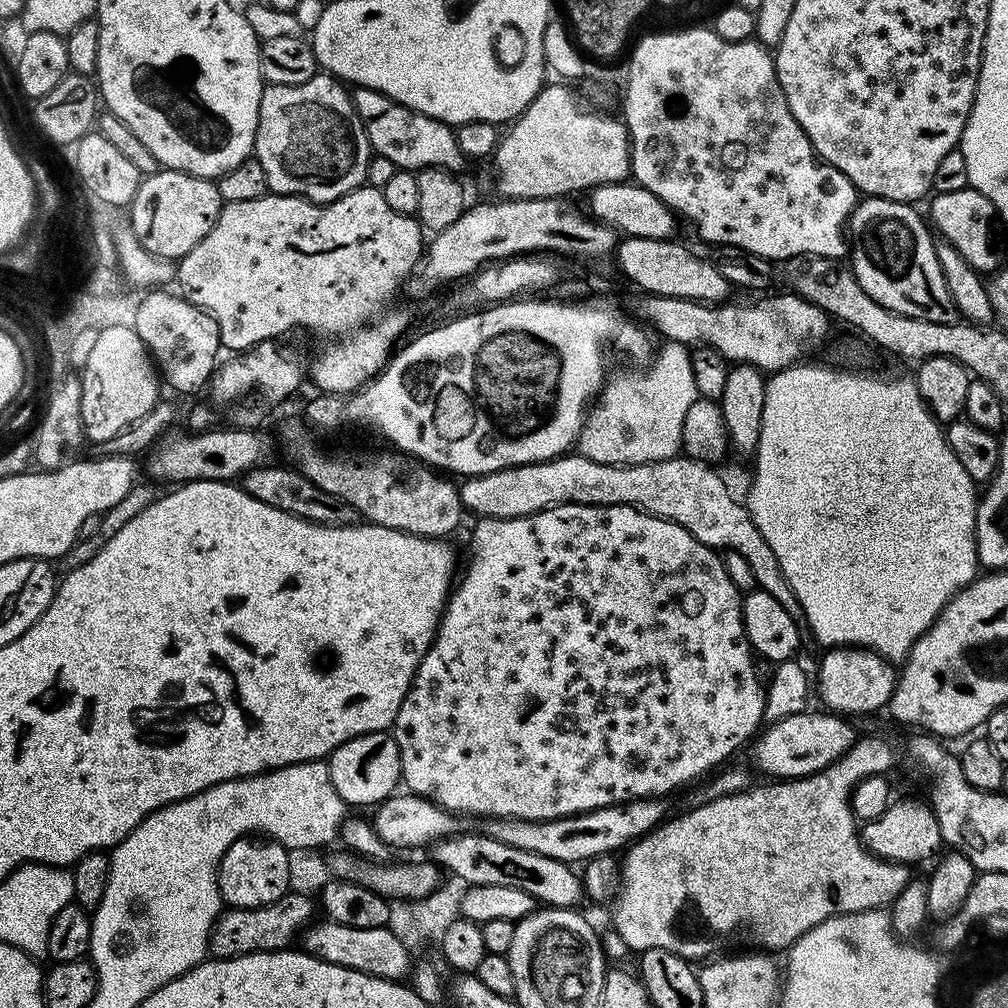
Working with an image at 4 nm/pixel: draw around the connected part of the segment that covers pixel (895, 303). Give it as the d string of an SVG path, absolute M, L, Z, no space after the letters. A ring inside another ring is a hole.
M869 196L857 203L852 211L846 228L850 233L850 271L858 278L862 290L874 298L886 310L893 314L902 314L906 318L918 318L930 322L953 323L958 313L946 278L943 277L942 266L936 253L937 241L932 241L928 233L929 225L915 212L911 203L903 200L887 200L881 196Z

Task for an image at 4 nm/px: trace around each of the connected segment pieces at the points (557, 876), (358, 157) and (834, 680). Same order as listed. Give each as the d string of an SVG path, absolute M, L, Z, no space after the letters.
M452 834L435 841L431 859L441 869L451 875L464 878L469 886L473 884L493 884L494 886L514 886L526 890L541 905L550 908L576 908L584 888L581 879L573 869L561 860L546 858L530 850L518 850L493 839L492 836L460 836Z
M317 74L298 86L268 84L258 110L254 159L262 162L269 189L282 196L302 196L314 204L327 205L361 187L368 178L370 145L349 89L331 74Z
M859 646L829 647L824 653L816 676L814 672L814 688L820 691L820 700L825 709L836 714L848 714L846 712L851 708L876 712L879 708L889 707L898 672L883 656Z

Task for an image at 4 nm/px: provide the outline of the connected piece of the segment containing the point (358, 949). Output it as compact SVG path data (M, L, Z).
M320 918L303 929L302 948L309 956L316 956L334 966L342 966L383 980L400 982L405 979L404 975L409 975L414 960L413 957L408 957L407 946L392 931L391 927L359 928Z

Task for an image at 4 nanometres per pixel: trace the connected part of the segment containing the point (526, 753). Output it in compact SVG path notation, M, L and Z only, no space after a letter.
M564 504L554 505L553 508L543 509L529 516L510 517L508 519L484 518L476 528L476 537L472 540L472 565L460 584L460 596L453 595L442 617L442 623L432 641L432 647L420 659L420 667L412 677L412 685L404 696L402 706L394 721L394 739L396 748L400 751L399 775L409 793L417 796L427 796L434 804L447 808L453 814L469 812L472 816L488 816L487 818L511 818L514 820L557 820L563 816L577 816L579 812L592 812L595 808L606 808L619 805L633 798L664 798L667 792L704 776L715 764L723 762L727 756L732 756L748 739L751 741L757 735L764 717L766 688L756 677L756 664L752 644L744 633L744 613L742 611L742 592L730 578L721 553L702 542L695 540L684 528L668 523L667 520L657 519L650 522L628 544L628 515L630 509L626 505L584 505Z

